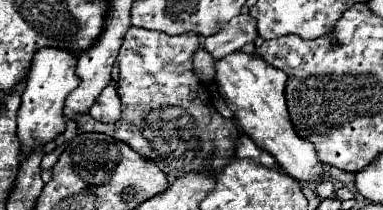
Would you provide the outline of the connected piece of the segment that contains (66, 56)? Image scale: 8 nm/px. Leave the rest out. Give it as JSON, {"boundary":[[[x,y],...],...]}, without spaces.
{"boundary":[[[45,47],[39,49],[29,65],[27,71],[27,87],[21,95],[21,107],[19,107],[19,119],[17,119],[17,135],[23,145],[23,157],[29,147],[35,143],[49,143],[55,135],[65,131],[65,121],[61,117],[63,101],[65,97],[79,87],[81,79],[75,73],[77,57],[71,51],[57,49],[57,47]]]}

